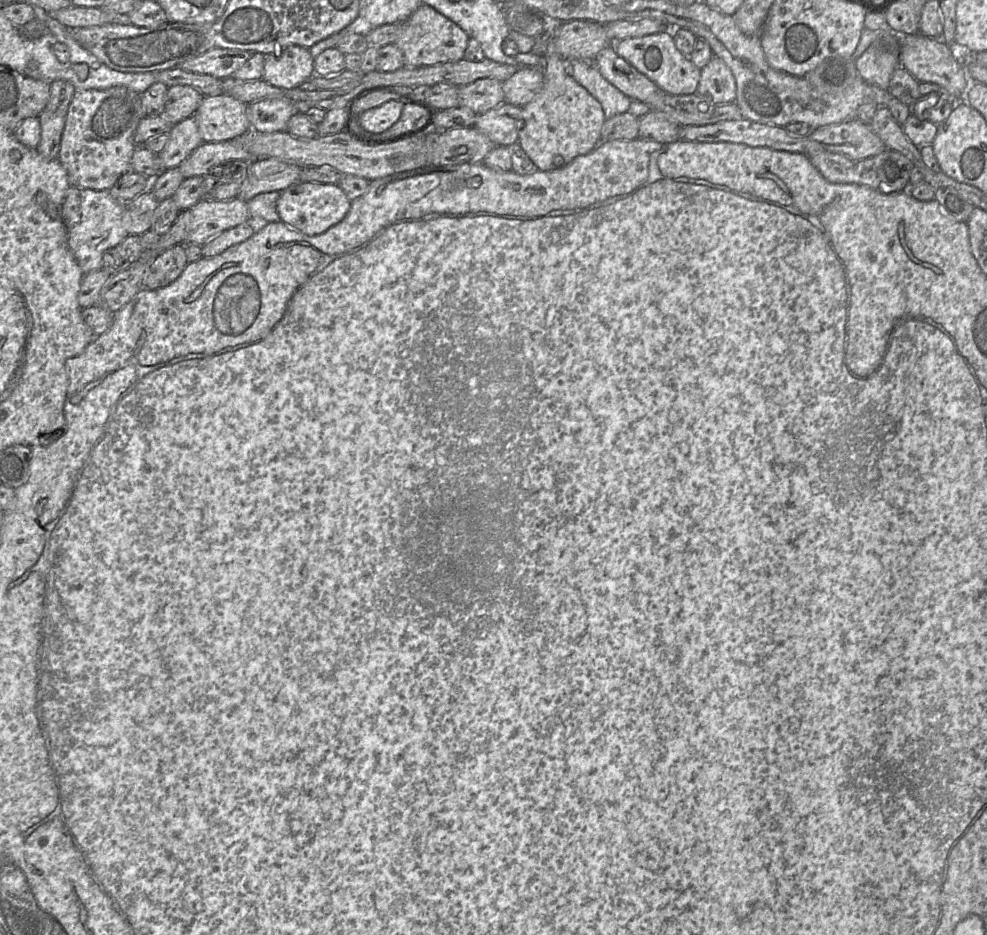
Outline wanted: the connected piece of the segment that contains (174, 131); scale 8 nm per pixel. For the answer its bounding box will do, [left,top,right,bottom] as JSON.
[158,116,203,172]

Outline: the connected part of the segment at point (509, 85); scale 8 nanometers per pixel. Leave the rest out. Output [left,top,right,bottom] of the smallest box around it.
[503,67,544,107]

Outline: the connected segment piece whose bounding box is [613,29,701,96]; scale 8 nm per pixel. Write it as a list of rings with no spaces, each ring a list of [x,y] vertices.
[[[664,29],[656,34],[627,38],[613,43],[618,56],[626,60],[667,94],[677,96],[697,92],[701,70],[693,64],[689,57],[678,50],[672,29]]]

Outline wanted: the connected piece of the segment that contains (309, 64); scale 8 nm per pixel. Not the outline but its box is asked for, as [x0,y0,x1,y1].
[263,45,314,88]

